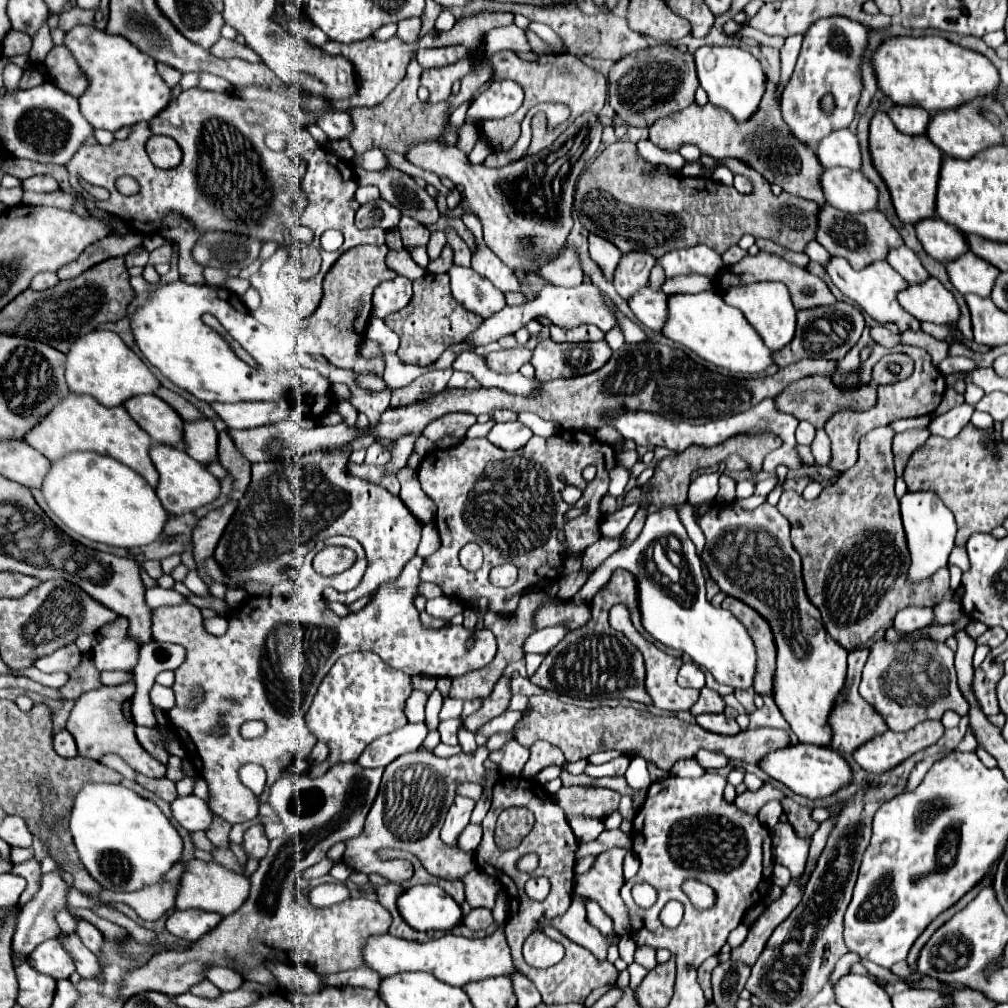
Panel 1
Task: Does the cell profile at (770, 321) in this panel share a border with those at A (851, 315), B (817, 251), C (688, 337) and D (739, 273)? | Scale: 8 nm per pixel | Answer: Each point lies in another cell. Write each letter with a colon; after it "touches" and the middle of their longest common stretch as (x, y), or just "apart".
A: touches (793, 335)
B: apart
C: touches (747, 322)
D: touches (768, 281)

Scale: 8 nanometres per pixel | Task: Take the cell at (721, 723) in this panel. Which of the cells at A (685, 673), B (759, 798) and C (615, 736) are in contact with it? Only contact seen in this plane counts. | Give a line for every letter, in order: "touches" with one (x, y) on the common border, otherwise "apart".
A: apart
B: apart
C: touches (716, 732)

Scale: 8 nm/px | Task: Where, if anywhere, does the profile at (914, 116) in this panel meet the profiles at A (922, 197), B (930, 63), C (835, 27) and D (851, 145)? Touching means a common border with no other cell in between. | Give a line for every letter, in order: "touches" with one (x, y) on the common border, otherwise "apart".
A: touches (900, 130)
B: touches (914, 106)
C: apart
D: apart

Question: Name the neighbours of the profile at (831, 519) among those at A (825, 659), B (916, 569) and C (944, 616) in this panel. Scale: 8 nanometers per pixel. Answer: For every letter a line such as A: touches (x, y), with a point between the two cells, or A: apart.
A: touches (804, 582)
B: touches (909, 553)
C: touches (940, 600)

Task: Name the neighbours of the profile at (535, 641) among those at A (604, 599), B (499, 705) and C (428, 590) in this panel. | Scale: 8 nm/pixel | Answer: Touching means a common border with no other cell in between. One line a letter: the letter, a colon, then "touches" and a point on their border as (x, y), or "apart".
A: touches (557, 643)
B: apart
C: apart

